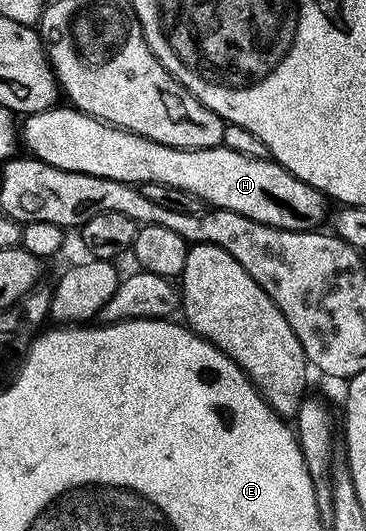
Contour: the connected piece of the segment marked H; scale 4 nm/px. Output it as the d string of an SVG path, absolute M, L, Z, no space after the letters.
M69 104L55 105L53 108L25 115L20 126L20 142L27 146L29 153L44 164L57 170L80 172L88 176L100 176L117 182L145 184L155 182L161 186L170 186L173 190L181 190L187 196L195 194L211 207L220 210L231 210L240 216L248 216L248 220L268 224L281 230L313 230L320 226L326 214L328 199L322 191L309 186L304 180L292 176L279 162L269 156L253 158L240 152L232 152L224 145L214 146L210 150L178 150L175 146L164 146L153 142L150 138L140 137L119 126L111 126L93 118L82 110L75 110Z

